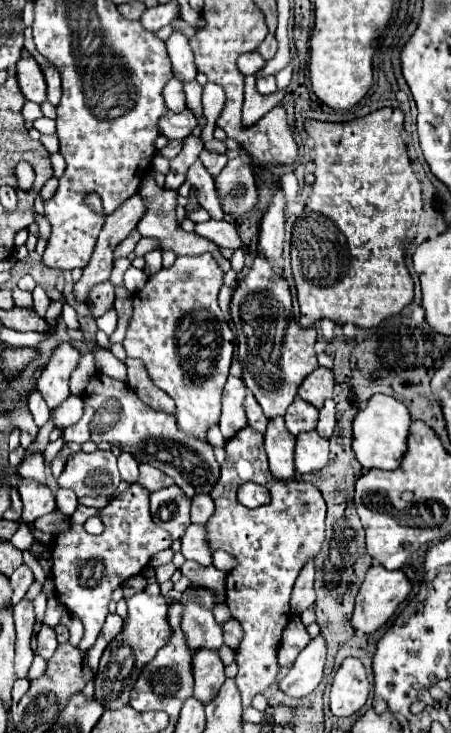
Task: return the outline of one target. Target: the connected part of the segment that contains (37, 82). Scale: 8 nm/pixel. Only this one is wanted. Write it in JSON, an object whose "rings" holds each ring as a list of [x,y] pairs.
{"rings":[[[22,57],[18,63],[18,83],[28,101],[42,105],[46,101],[46,81],[32,57]]]}

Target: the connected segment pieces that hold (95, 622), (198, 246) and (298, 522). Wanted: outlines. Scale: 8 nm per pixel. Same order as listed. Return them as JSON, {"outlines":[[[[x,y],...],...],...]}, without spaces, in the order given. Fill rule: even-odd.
{"outlines":[[[[138,483],[130,485],[128,491],[112,499],[102,511],[94,507],[78,505],[74,515],[70,517],[70,529],[60,531],[52,543],[52,577],[56,585],[56,595],[62,605],[68,607],[74,615],[78,615],[84,623],[84,637],[78,643],[78,649],[86,653],[94,643],[108,615],[110,595],[116,587],[120,587],[126,579],[138,575],[146,569],[150,557],[158,551],[164,551],[172,545],[172,537],[168,531],[154,525],[150,515],[148,491]],[[100,515],[104,523],[102,535],[90,535],[84,531],[84,523],[88,517]]],[[[146,175],[144,183],[140,183],[138,193],[140,193],[140,197],[144,197],[144,203],[146,203],[146,213],[136,225],[136,229],[140,231],[142,237],[156,237],[156,239],[160,239],[160,249],[170,249],[178,255],[200,255],[206,251],[220,251],[220,253],[224,251],[226,259],[232,257],[232,249],[220,249],[216,243],[210,243],[208,239],[196,235],[196,233],[186,233],[180,227],[176,227],[176,217],[174,217],[174,211],[178,205],[178,201],[176,201],[178,193],[176,191],[164,191],[162,187],[158,187],[154,183],[154,179],[150,175]]],[[[244,427],[232,443],[226,443],[226,461],[222,463],[220,479],[210,495],[216,503],[216,511],[206,523],[208,543],[212,551],[224,549],[236,559],[234,569],[228,573],[226,605],[232,619],[236,619],[244,631],[236,647],[236,685],[242,693],[242,705],[250,707],[252,697],[276,681],[276,655],[282,631],[290,621],[292,587],[304,563],[314,559],[322,547],[326,503],[312,483],[272,477],[264,455],[262,433],[252,431],[252,427]],[[246,481],[264,485],[272,495],[272,503],[256,509],[240,505],[236,489]]]]}

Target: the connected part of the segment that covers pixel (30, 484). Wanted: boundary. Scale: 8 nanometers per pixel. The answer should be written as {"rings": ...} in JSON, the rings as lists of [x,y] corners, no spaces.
{"rings":[[[20,479],[18,493],[24,503],[24,513],[22,513],[24,523],[32,523],[40,515],[56,511],[54,495],[52,495],[50,487],[44,483],[38,483],[34,479]]]}

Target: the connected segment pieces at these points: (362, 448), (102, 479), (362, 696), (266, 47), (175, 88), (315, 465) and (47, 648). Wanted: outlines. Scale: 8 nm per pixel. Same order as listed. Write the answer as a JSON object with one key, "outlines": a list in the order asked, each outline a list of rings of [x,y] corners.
{"outlines":[[[[372,395],[368,405],[358,411],[352,423],[352,451],[362,469],[396,469],[406,451],[410,423],[412,417],[404,403],[388,395]]],[[[112,451],[74,453],[68,457],[64,473],[58,477],[58,485],[72,489],[78,497],[112,495],[120,485],[116,457]]],[[[346,657],[338,667],[330,687],[330,711],[336,717],[358,713],[368,699],[368,677],[356,657]]],[[[266,35],[266,39],[260,43],[260,47],[258,47],[258,53],[266,59],[266,61],[270,61],[274,55],[276,55],[276,49],[278,49],[278,43],[276,43],[276,37],[274,35]]],[[[170,79],[164,89],[162,89],[162,97],[168,109],[172,111],[184,111],[186,109],[186,101],[184,101],[184,91],[182,91],[182,83],[178,79]]],[[[316,431],[296,435],[294,447],[294,467],[298,473],[312,473],[328,463],[328,441]]],[[[42,625],[42,629],[40,629],[38,635],[36,635],[36,643],[38,643],[38,645],[36,645],[36,653],[38,653],[40,657],[44,657],[44,659],[50,659],[52,653],[56,651],[56,647],[58,647],[54,629]]]]}

